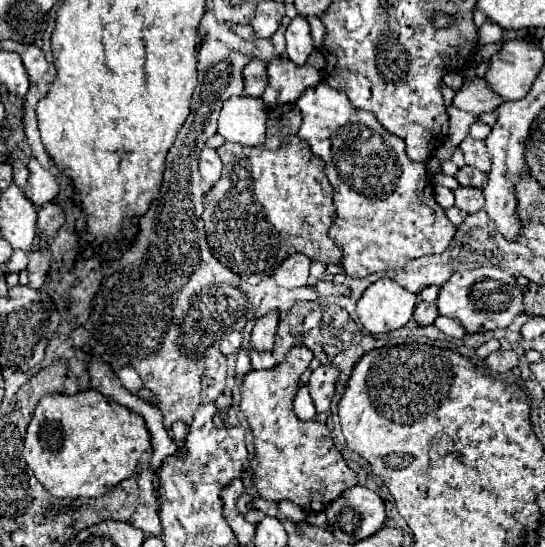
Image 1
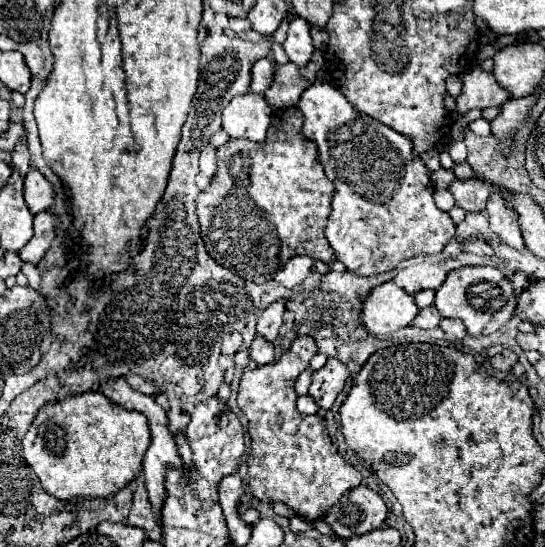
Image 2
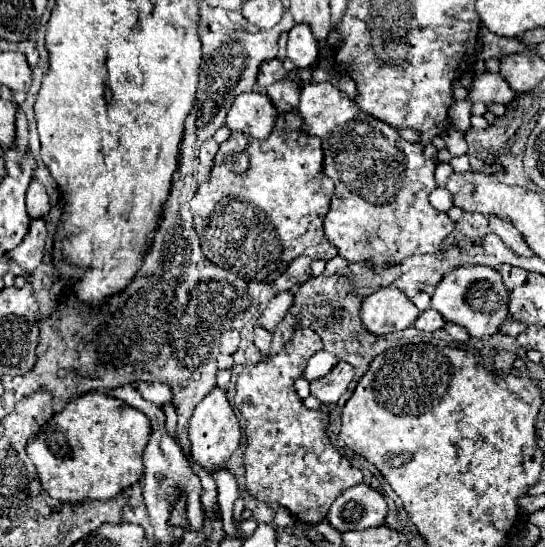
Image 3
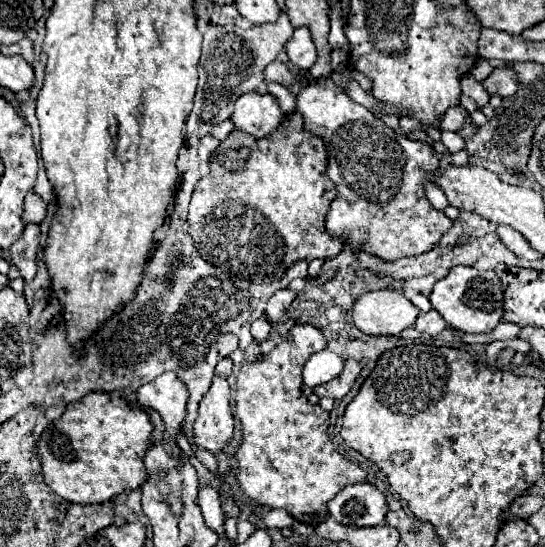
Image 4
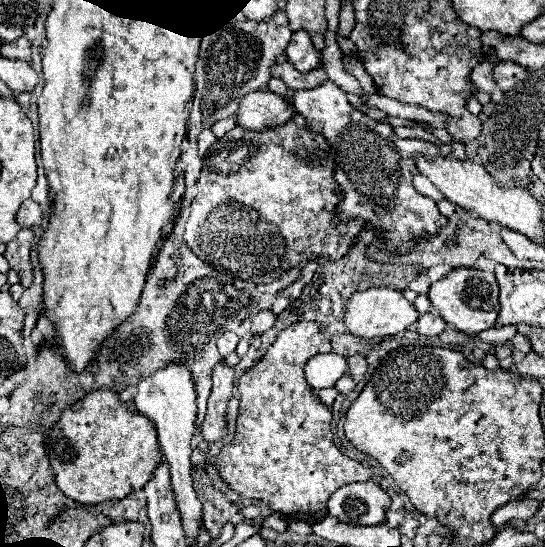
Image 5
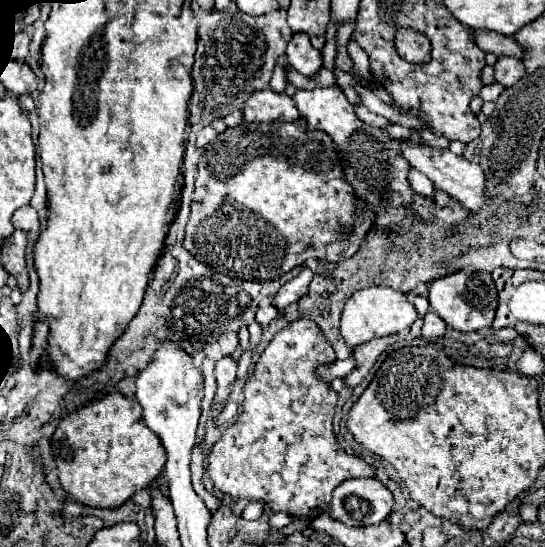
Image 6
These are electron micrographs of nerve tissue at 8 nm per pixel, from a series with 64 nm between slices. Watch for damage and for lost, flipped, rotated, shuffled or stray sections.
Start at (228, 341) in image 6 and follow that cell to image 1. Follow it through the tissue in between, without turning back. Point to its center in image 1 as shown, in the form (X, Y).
(232, 343)

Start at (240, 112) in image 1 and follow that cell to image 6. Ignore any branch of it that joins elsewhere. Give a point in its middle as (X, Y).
(265, 106)

